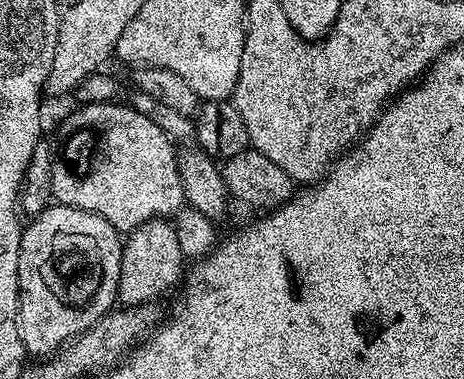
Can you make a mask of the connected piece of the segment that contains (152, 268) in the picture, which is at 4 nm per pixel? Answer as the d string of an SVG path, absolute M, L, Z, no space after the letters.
M153 218L125 235L122 243L122 259L120 260L120 280L118 281L117 301L123 307L143 306L145 302L157 303L161 294L166 294L174 285L177 287L184 278L184 255L180 248L178 231L166 218Z

